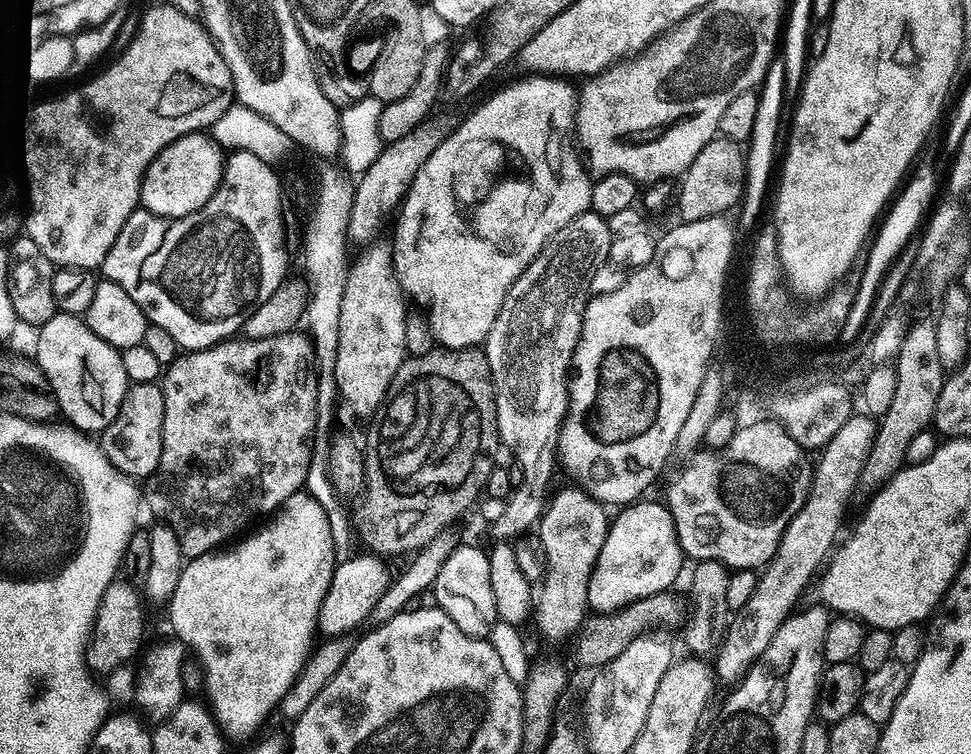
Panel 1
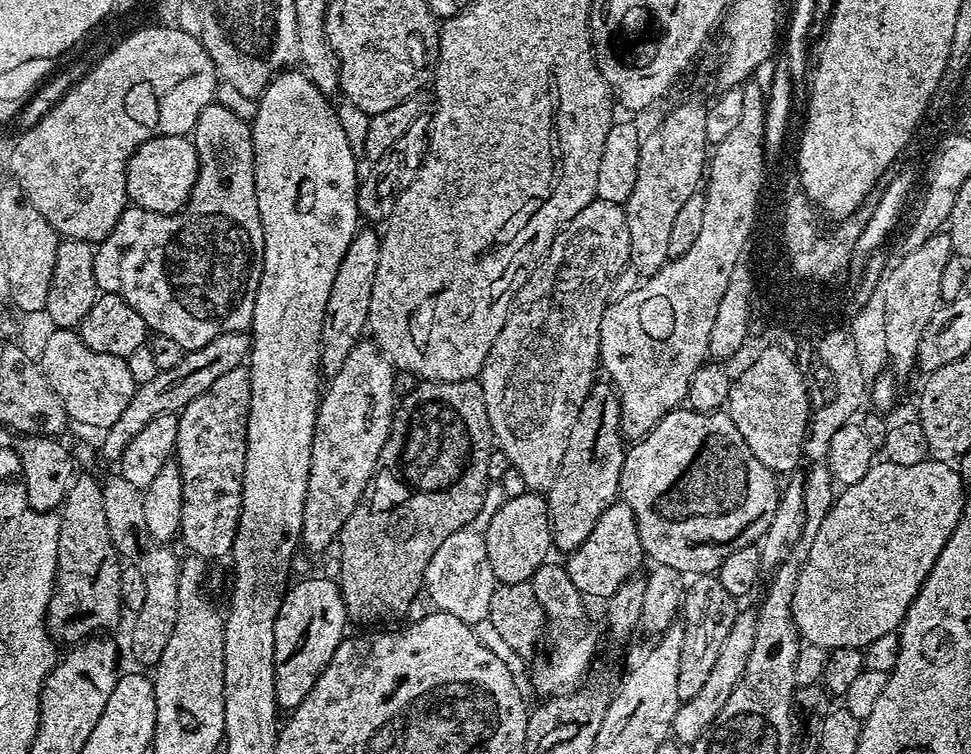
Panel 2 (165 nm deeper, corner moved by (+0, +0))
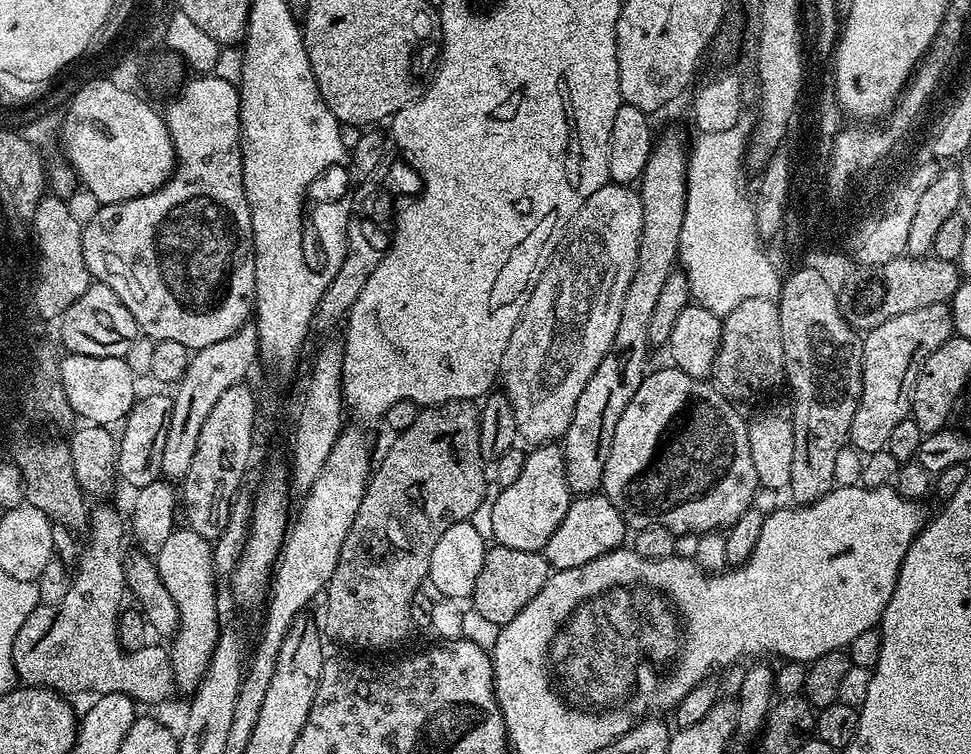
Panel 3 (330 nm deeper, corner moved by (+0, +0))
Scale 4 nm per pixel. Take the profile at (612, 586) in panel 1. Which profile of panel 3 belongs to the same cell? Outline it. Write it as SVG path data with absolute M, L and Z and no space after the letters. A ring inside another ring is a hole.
M580 494L569 503L558 530L550 534L550 542L546 542L542 549L542 555L553 569L580 568L586 562L621 547L625 543L624 532L626 533L624 519L607 496Z

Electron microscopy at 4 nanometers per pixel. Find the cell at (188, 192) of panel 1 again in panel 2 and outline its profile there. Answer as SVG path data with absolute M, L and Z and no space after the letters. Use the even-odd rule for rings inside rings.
M153 136L128 160L126 190L135 207L151 212L178 212L187 205L198 178L198 154L188 136Z

